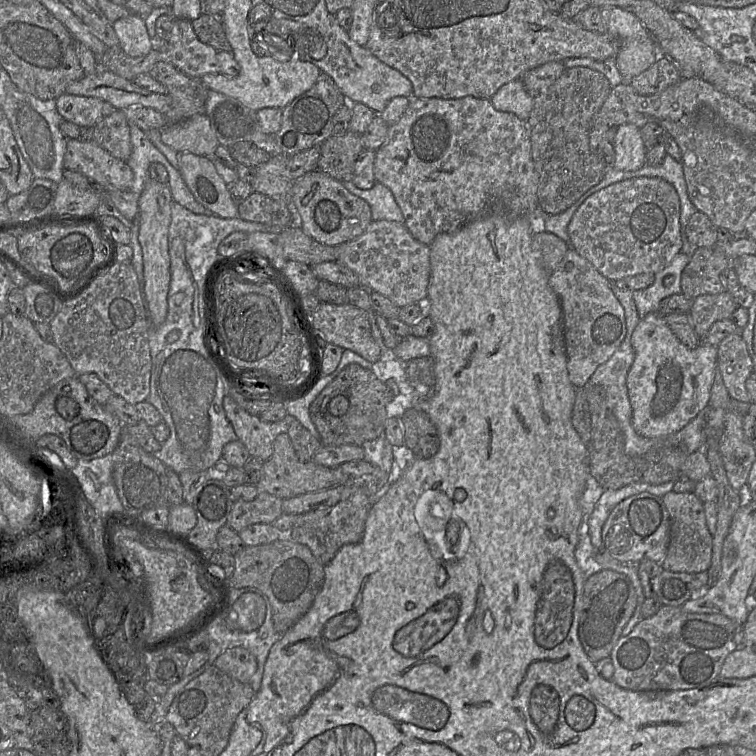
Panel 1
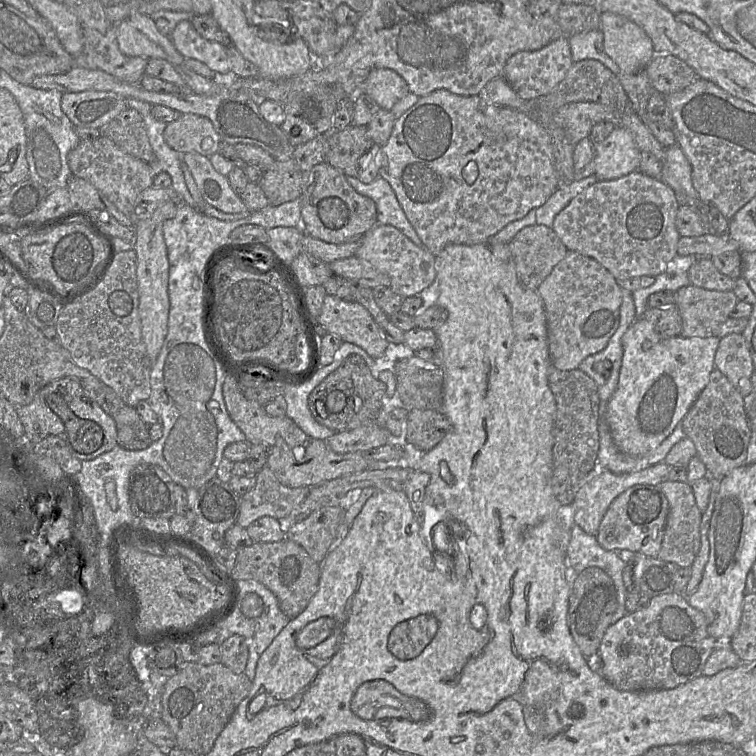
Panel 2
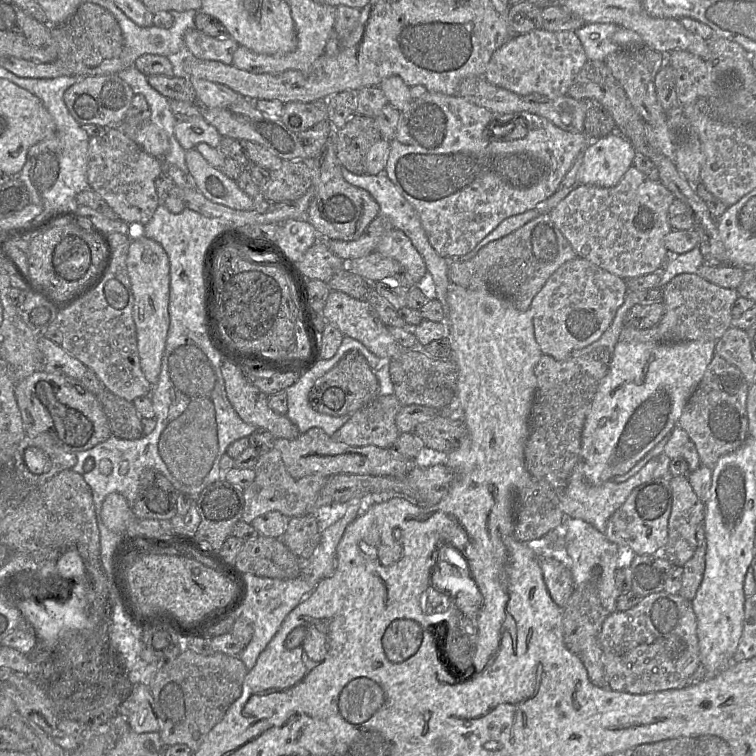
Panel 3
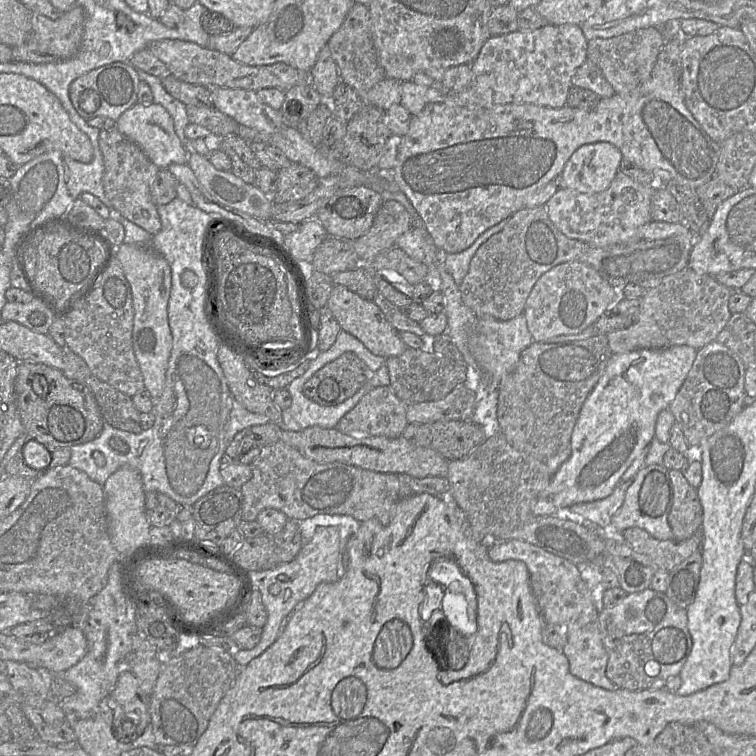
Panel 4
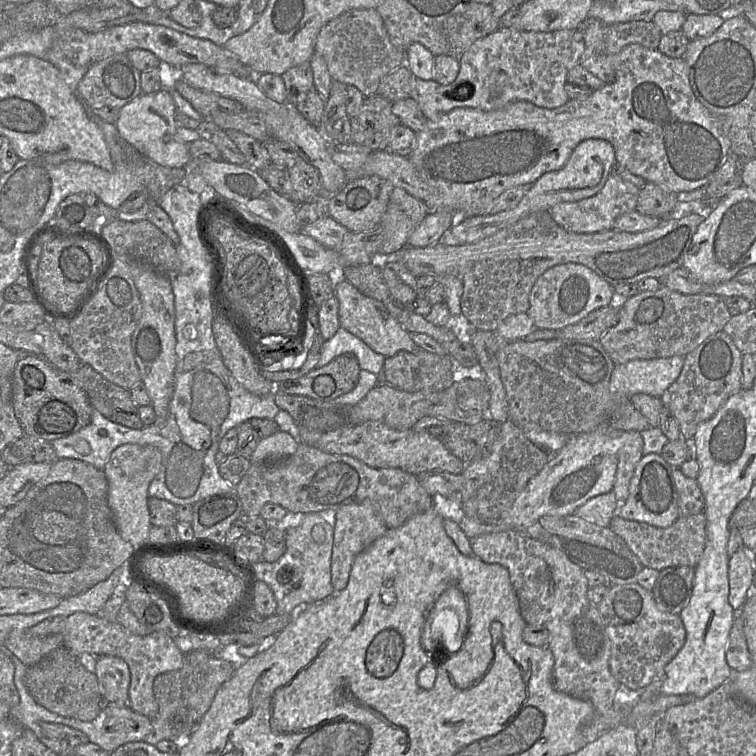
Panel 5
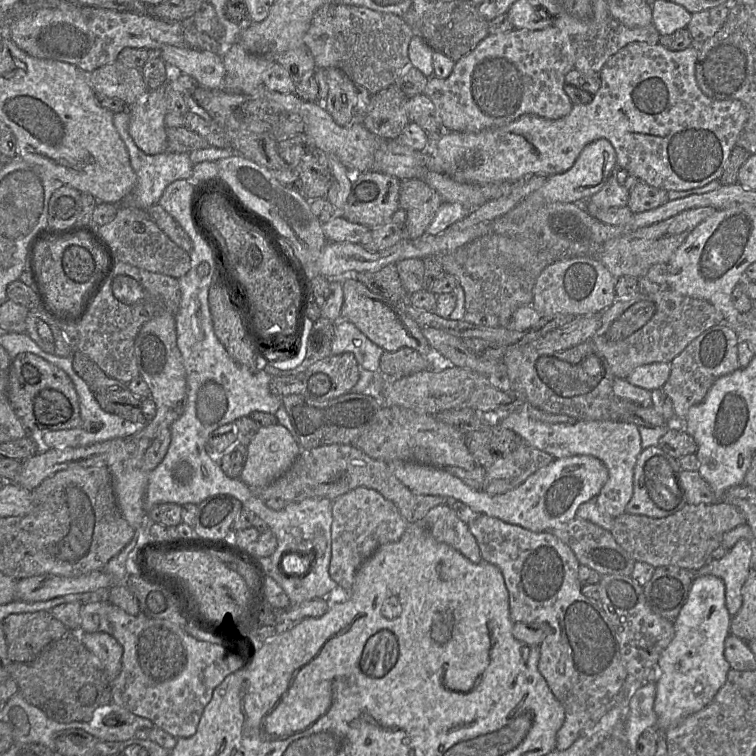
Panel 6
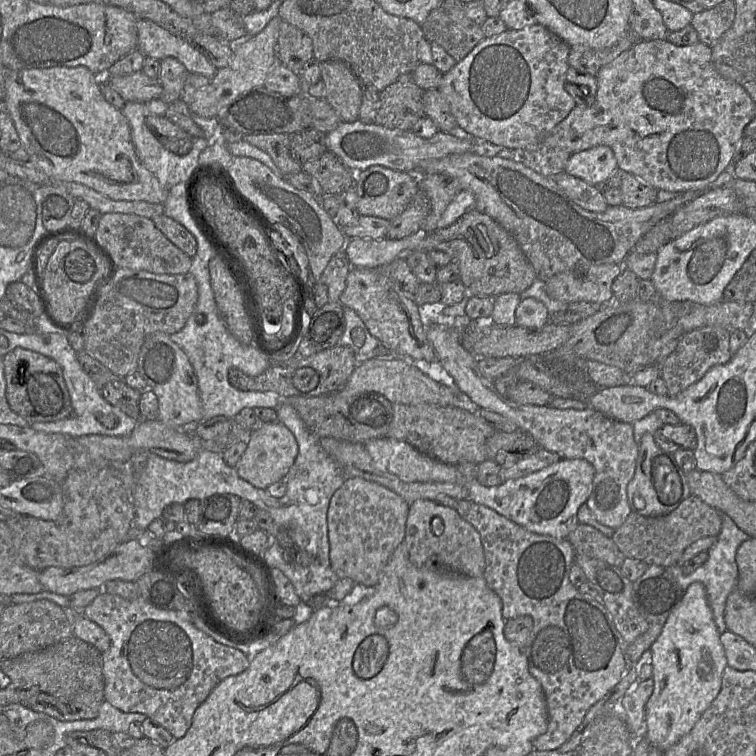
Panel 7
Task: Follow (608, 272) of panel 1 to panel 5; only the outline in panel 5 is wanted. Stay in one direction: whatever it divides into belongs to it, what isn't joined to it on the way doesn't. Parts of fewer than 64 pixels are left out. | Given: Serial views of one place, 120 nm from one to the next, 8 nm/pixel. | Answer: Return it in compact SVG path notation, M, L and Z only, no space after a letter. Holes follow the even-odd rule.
M615 173L607 178L603 188L594 196L576 202L558 203L550 210L554 221L564 230L576 234L594 234L612 230L615 220L624 213L636 210L640 189Z

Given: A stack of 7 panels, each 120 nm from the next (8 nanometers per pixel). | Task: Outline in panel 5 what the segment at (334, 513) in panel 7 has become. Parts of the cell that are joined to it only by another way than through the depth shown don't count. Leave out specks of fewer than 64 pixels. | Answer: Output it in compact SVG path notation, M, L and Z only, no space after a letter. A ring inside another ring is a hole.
M370 501L352 503L336 511L334 539L331 556L331 583L335 592L342 591L348 584L355 557L384 535L388 528L375 506Z

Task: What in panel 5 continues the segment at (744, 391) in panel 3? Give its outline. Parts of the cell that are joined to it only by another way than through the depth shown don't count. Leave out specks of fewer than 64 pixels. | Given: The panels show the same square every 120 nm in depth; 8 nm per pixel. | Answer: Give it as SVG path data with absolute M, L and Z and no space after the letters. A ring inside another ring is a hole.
M723 330L684 356L678 378L660 397L663 406L676 418L683 439L692 440L697 426L709 420L730 396L742 389L742 356L743 353Z

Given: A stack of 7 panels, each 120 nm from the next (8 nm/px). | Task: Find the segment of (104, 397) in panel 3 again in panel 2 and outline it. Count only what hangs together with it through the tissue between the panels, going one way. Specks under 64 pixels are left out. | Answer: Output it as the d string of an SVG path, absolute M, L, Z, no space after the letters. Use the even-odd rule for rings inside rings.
M124 405L111 415L116 424L117 443L127 450L144 450L151 443L147 425L135 407Z

